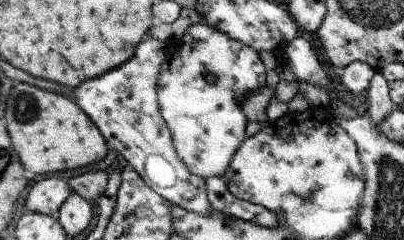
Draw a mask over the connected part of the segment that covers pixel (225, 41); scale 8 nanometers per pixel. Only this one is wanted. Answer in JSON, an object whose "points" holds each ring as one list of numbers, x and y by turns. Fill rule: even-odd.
{"points":[[205,23,190,25,167,52,167,60,161,67,160,77,157,77,157,95,161,113,172,133,177,155,188,165,191,173,204,178,223,178,228,172,229,164,235,159,235,153,239,151,246,138,248,118,241,109,241,101,265,87,265,67,255,49],[207,73,213,73,215,79,209,81]]}

